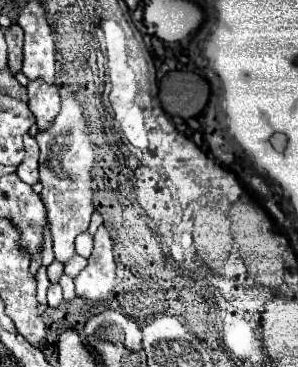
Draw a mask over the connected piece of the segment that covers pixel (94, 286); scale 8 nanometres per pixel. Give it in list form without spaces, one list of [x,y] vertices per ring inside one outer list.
[[[104,226],[94,234],[94,250],[88,266],[74,278],[76,294],[88,300],[106,300],[114,290],[116,262],[112,256],[112,240]]]

